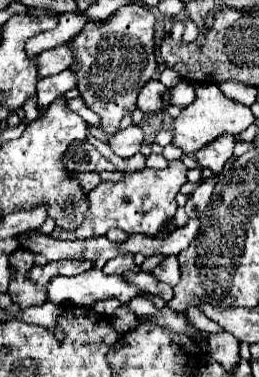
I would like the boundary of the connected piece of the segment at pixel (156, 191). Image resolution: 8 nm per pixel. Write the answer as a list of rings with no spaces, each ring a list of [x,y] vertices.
[[[178,159],[178,161],[170,161],[166,169],[144,167],[142,171],[126,173],[124,179],[118,183],[100,183],[96,189],[88,193],[88,211],[84,215],[80,229],[66,231],[62,227],[56,227],[50,235],[54,239],[86,239],[86,237],[106,235],[108,229],[116,227],[128,235],[140,233],[154,237],[174,217],[176,211],[174,195],[186,183],[186,173],[188,167]]]

